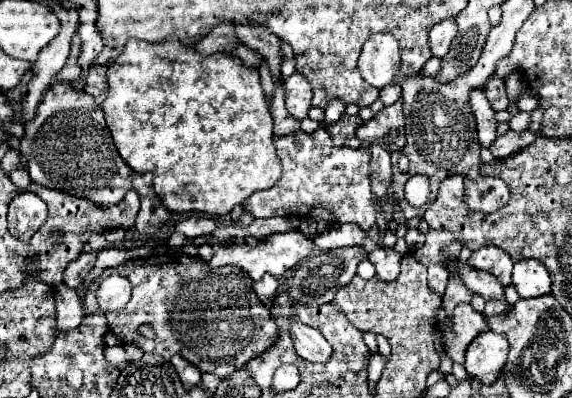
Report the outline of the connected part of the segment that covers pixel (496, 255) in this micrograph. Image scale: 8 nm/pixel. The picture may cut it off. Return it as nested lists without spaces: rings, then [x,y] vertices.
[[[488,245],[488,247],[482,247],[482,249],[474,251],[472,257],[468,259],[468,265],[478,269],[478,271],[492,273],[504,287],[512,283],[512,265],[514,265],[514,261],[500,247]]]

